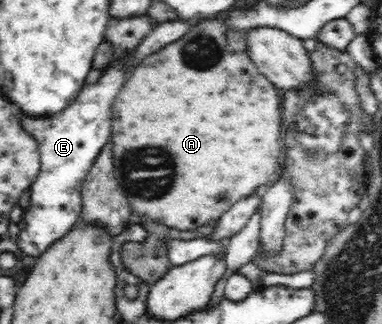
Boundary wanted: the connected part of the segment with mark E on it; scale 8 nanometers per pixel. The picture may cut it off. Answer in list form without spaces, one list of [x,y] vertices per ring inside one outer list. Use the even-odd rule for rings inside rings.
[[[149,16],[112,19],[107,24],[104,39],[113,43],[113,58],[111,62],[102,71],[102,75],[95,84],[85,85],[79,96],[65,109],[57,114],[49,117],[27,117],[26,114],[20,112],[19,119],[27,131],[35,136],[38,142],[40,154],[40,171],[37,180],[30,186],[31,201],[30,206],[22,214],[22,220],[18,226],[20,232],[19,246],[23,249],[23,253],[31,254],[31,256],[39,256],[43,254],[43,250],[47,250],[49,244],[54,243],[61,238],[63,234],[70,231],[72,226],[82,214],[82,184],[87,178],[88,170],[95,162],[96,156],[99,154],[100,148],[112,138],[112,102],[116,94],[123,88],[124,82],[131,74],[131,70],[124,70],[120,60],[124,59],[144,38],[147,33],[153,28],[153,24],[148,19]]]

